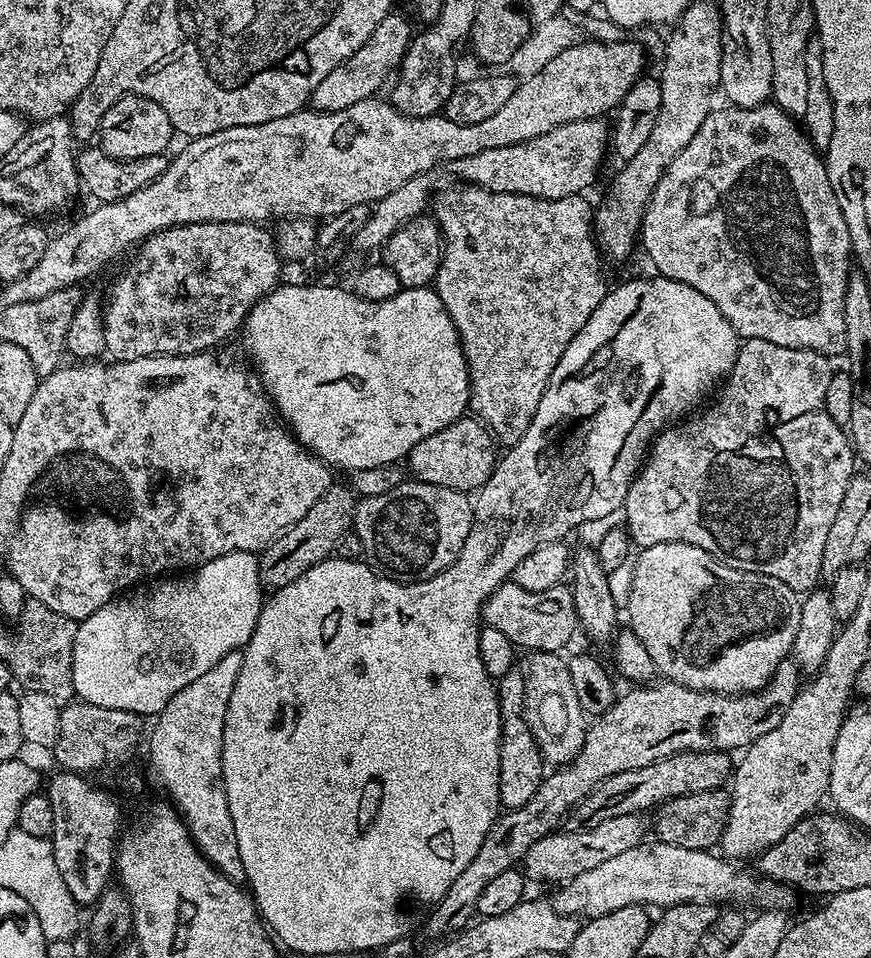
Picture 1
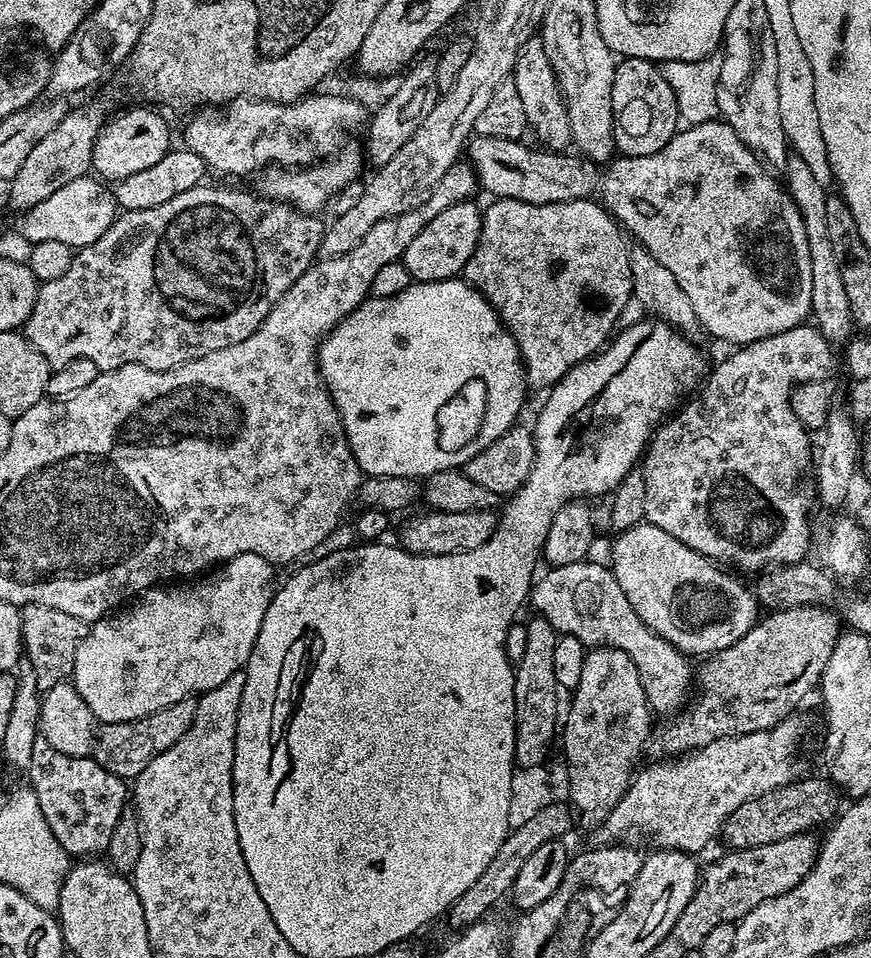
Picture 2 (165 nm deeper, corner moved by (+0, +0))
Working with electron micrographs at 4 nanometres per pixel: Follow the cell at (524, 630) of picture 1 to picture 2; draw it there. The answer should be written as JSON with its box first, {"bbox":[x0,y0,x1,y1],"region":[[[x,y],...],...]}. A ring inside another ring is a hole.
{"bbox":[530,559,694,713],"region":[[[584,559],[573,565],[549,567],[544,577],[533,583],[530,593],[530,608],[541,616],[561,636],[573,636],[582,642],[585,649],[598,647],[617,648],[630,654],[630,662],[638,666],[640,681],[653,713],[668,712],[694,684],[694,664],[673,644],[666,642],[634,614],[630,598],[622,594],[611,567],[594,565]]]}

